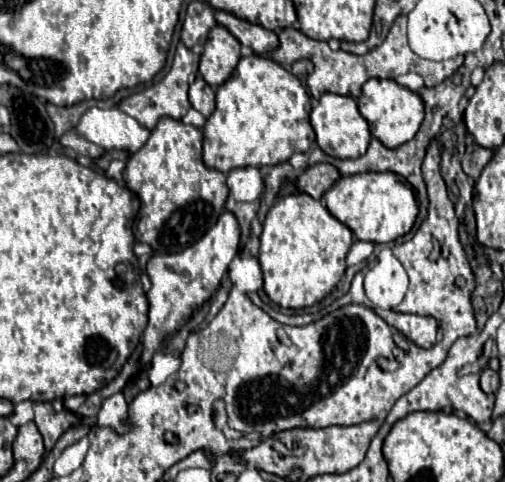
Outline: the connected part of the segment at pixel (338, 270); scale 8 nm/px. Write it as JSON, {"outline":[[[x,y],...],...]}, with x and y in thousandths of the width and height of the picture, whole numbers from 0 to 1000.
{"outline":[[[578,400],[550,413],[523,454],[511,525],[523,604],[535,624],[562,641],[618,637],[638,624],[677,579],[697,500],[697,479],[610,400]]]}

